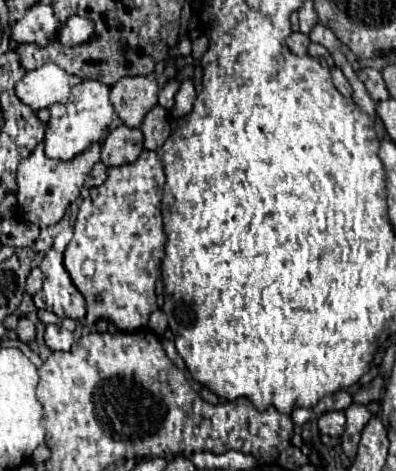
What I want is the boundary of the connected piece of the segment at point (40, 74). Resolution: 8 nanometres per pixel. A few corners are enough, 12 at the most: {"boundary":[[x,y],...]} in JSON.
{"boundary":[[44,64],[16,82],[32,110],[66,104],[70,76]]}

